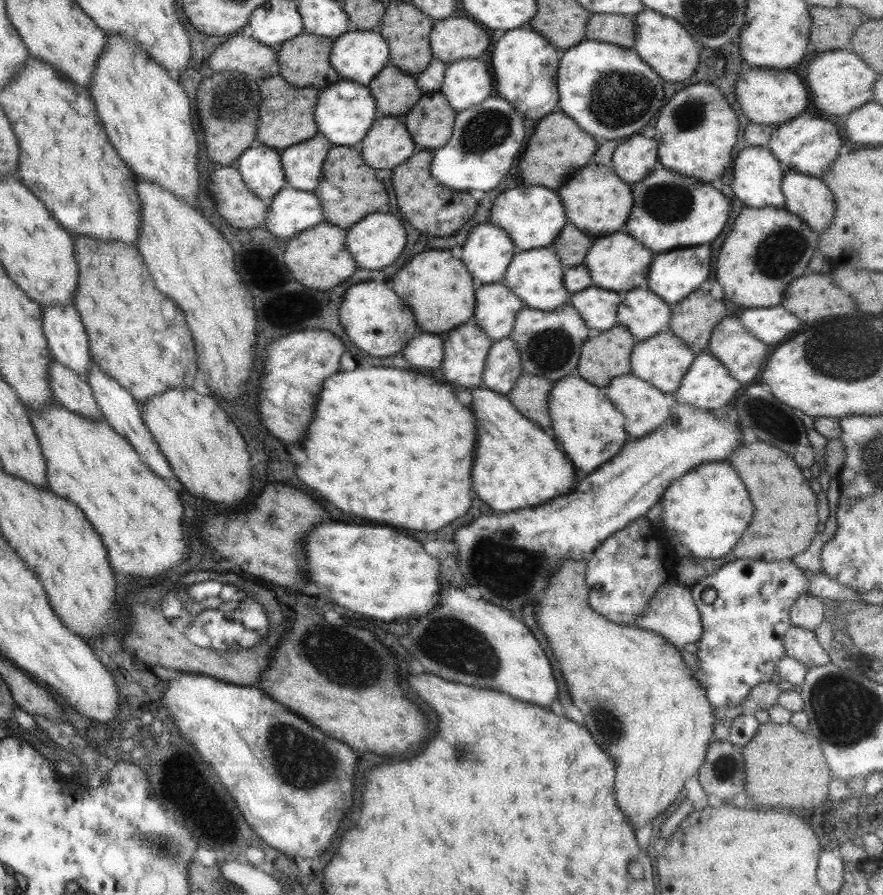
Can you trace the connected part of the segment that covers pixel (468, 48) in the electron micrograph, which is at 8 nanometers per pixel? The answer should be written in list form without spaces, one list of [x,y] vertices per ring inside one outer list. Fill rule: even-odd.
[[[449,16],[432,23],[428,41],[432,58],[448,64],[477,58],[489,46],[489,37],[471,20]]]

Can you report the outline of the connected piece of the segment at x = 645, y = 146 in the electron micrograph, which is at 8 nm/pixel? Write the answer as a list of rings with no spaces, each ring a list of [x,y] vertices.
[[[637,134],[613,149],[609,166],[621,182],[639,182],[657,166],[657,143]]]

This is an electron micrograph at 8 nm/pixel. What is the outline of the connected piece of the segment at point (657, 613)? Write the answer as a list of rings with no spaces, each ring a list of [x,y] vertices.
[[[673,580],[665,582],[654,592],[654,595],[648,598],[646,609],[635,617],[633,626],[658,634],[665,639],[665,642],[674,646],[678,651],[682,651],[684,644],[695,644],[699,640],[702,633],[700,617],[690,596],[689,587]]]

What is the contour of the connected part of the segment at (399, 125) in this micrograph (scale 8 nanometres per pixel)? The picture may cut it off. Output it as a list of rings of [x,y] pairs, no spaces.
[[[377,116],[357,148],[367,166],[389,170],[412,155],[413,145],[401,117]]]

